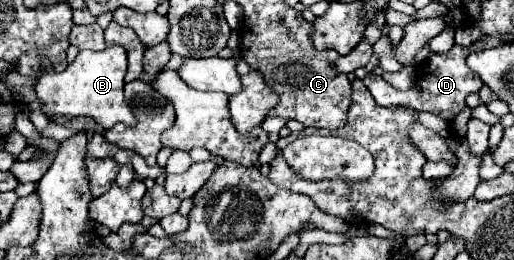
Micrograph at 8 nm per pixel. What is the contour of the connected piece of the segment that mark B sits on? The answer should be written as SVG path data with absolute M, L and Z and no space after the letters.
M111 45L103 51L79 51L73 63L67 65L61 73L45 73L37 81L35 93L45 103L45 115L65 115L65 117L93 117L101 127L111 129L115 123L131 125L135 123L133 113L129 111L123 99L123 85L125 85L125 47Z

